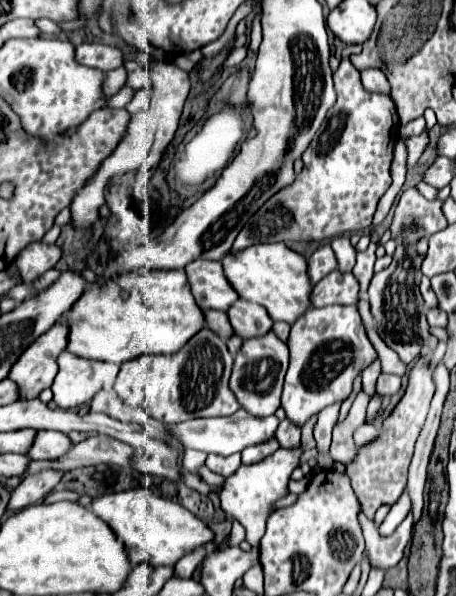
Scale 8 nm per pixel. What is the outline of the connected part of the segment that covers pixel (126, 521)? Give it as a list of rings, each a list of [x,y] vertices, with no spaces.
[[[144,487],[94,497],[90,503],[90,511],[98,515],[104,523],[108,523],[114,535],[124,543],[126,555],[132,567],[140,565],[142,561],[148,561],[156,567],[176,565],[176,561],[182,555],[214,539],[214,533],[210,531],[210,527],[202,523],[196,515],[192,515],[188,509],[184,509],[182,505],[170,499],[158,497]]]

